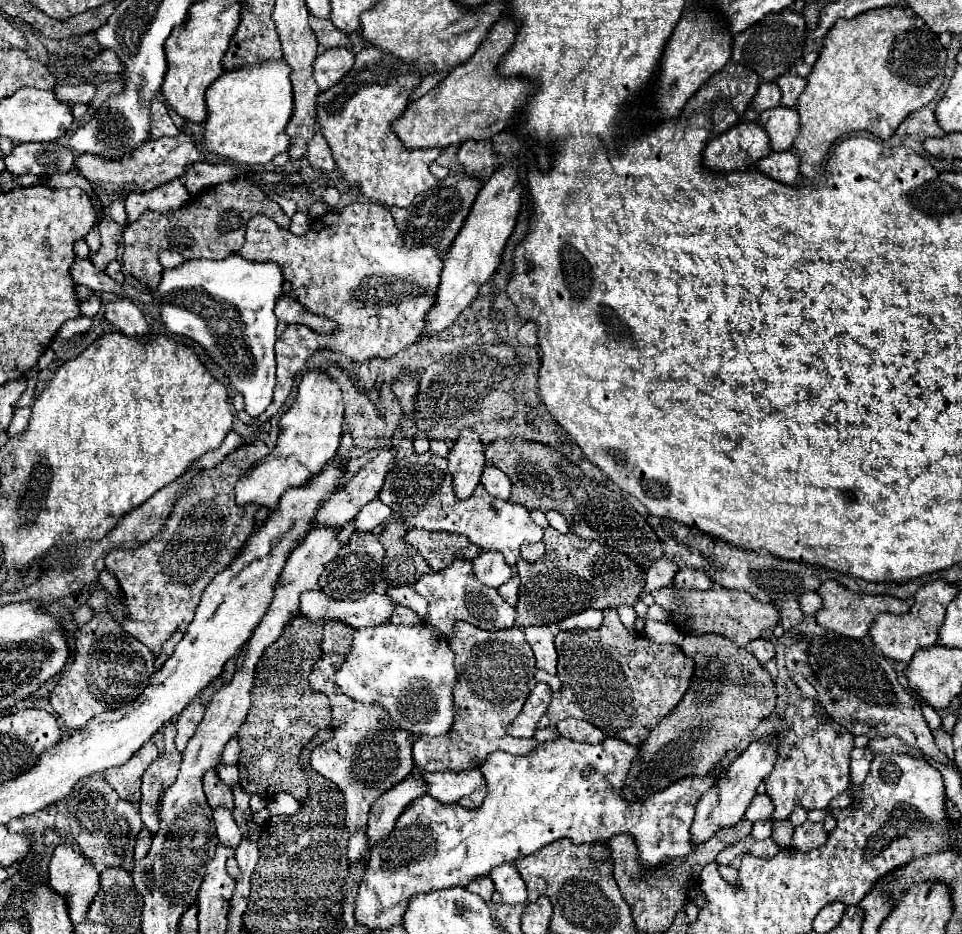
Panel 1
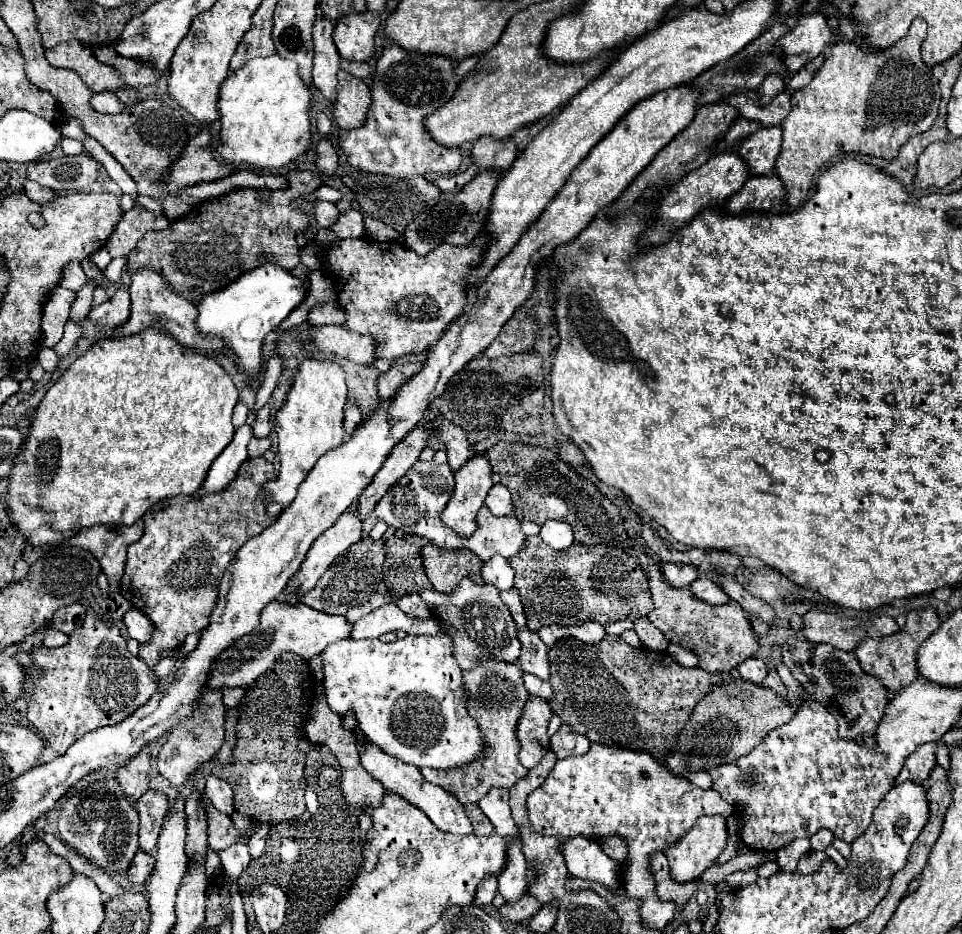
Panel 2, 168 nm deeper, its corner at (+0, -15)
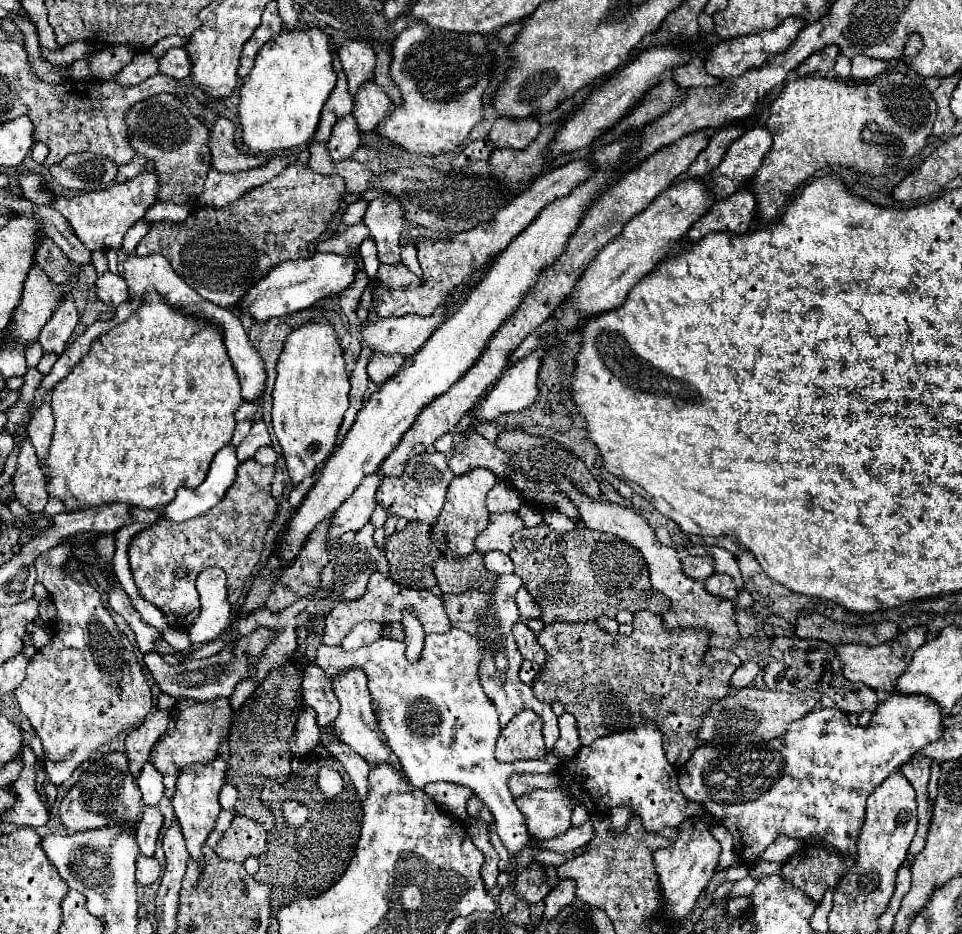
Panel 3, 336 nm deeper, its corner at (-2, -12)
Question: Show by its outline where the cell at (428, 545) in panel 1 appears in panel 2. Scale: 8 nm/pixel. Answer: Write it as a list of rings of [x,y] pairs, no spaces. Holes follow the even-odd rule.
[[[426,545],[422,551],[422,559],[428,579],[440,593],[452,593],[458,587],[460,579],[464,577],[470,577],[478,585],[484,583],[480,577],[482,559],[478,559],[472,551],[466,549],[446,551],[436,545]]]

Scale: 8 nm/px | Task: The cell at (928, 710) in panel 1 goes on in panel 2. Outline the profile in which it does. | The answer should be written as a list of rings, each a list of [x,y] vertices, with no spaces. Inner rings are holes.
[[[926,743],[926,745],[918,747],[918,751],[914,751],[906,759],[904,769],[900,771],[898,779],[910,779],[912,783],[924,785],[924,781],[928,779],[928,775],[932,773],[932,769],[936,765],[934,751],[936,751],[936,743]]]

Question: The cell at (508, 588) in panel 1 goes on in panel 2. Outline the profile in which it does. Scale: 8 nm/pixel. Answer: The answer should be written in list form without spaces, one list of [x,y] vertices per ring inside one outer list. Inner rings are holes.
[[[512,587],[508,591],[502,591],[502,601],[508,605],[510,613],[512,613],[512,619],[516,621],[518,629],[524,629],[526,627],[526,617],[524,617],[524,607],[522,607],[522,601],[520,601],[520,595],[518,591]]]

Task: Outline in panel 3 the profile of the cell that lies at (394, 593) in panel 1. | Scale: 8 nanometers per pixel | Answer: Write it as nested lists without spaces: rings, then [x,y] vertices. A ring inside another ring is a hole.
[[[364,622],[364,624],[356,624],[348,636],[342,640],[342,646],[346,650],[354,650],[354,648],[360,648],[364,644],[370,644],[374,640],[378,640],[382,636],[382,624],[376,624],[376,622]]]

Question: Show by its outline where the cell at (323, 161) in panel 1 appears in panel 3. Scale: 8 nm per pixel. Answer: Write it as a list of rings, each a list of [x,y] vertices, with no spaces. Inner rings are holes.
[[[348,114],[342,120],[338,120],[336,126],[332,128],[332,136],[326,142],[326,148],[330,152],[330,158],[338,162],[338,160],[350,158],[358,148],[358,144],[360,144],[360,134],[358,134],[356,120]]]

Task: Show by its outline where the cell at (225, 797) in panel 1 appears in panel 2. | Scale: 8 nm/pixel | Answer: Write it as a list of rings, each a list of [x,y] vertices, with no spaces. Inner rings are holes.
[[[206,805],[208,811],[208,845],[210,849],[228,849],[234,843],[240,843],[242,833],[234,827],[232,819],[212,805]]]

